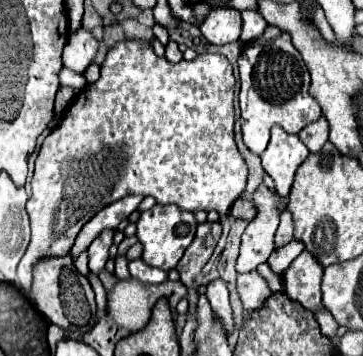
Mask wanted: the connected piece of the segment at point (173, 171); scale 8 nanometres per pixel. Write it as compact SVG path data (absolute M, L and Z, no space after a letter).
M147 42L115 44L101 66L101 78L75 96L63 124L45 138L35 160L33 194L27 202L31 242L17 266L19 288L31 296L35 262L69 254L83 224L117 198L141 194L153 196L159 204L177 204L187 212L217 210L221 216L227 214L247 184L247 164L233 138L233 90L235 76L229 60L221 54L201 54L193 62L171 64L167 58L157 58Z

